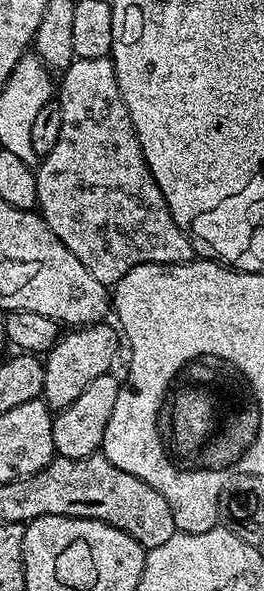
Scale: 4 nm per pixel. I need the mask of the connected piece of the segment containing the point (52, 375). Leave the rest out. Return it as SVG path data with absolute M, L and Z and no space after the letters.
M109 323L87 324L85 326L75 327L67 334L59 335L54 341L54 345L50 347L49 352L44 356L44 390L41 399L45 400L51 410L61 410L72 406L72 402L76 402L76 398L80 398L80 393L87 388L96 378L107 375L111 371L110 368L114 364L114 355L118 352L118 340L120 344L120 336L113 327L109 328Z

